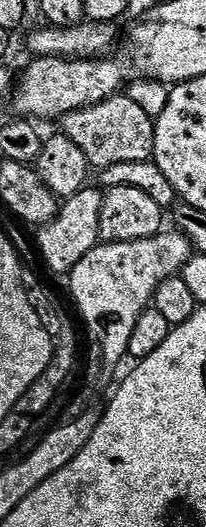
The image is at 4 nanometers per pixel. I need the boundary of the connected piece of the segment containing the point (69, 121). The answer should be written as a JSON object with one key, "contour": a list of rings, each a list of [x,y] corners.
{"contour":[[[116,94],[100,104],[66,113],[61,120],[61,132],[84,152],[88,165],[107,168],[110,164],[117,166],[122,160],[142,157],[152,149],[152,121],[127,94]]]}

